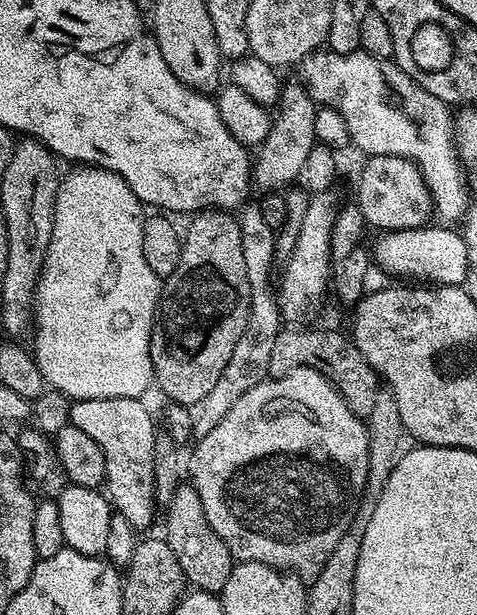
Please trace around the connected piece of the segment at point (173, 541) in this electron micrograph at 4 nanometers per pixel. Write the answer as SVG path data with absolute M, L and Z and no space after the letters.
M179 483L172 502L165 505L164 512L166 512L164 539L172 554L176 554L176 562L180 562L180 570L186 575L187 585L193 586L200 592L221 593L236 561L226 543L216 534L216 530L212 530L204 514L204 502L200 502L200 494L193 483Z

